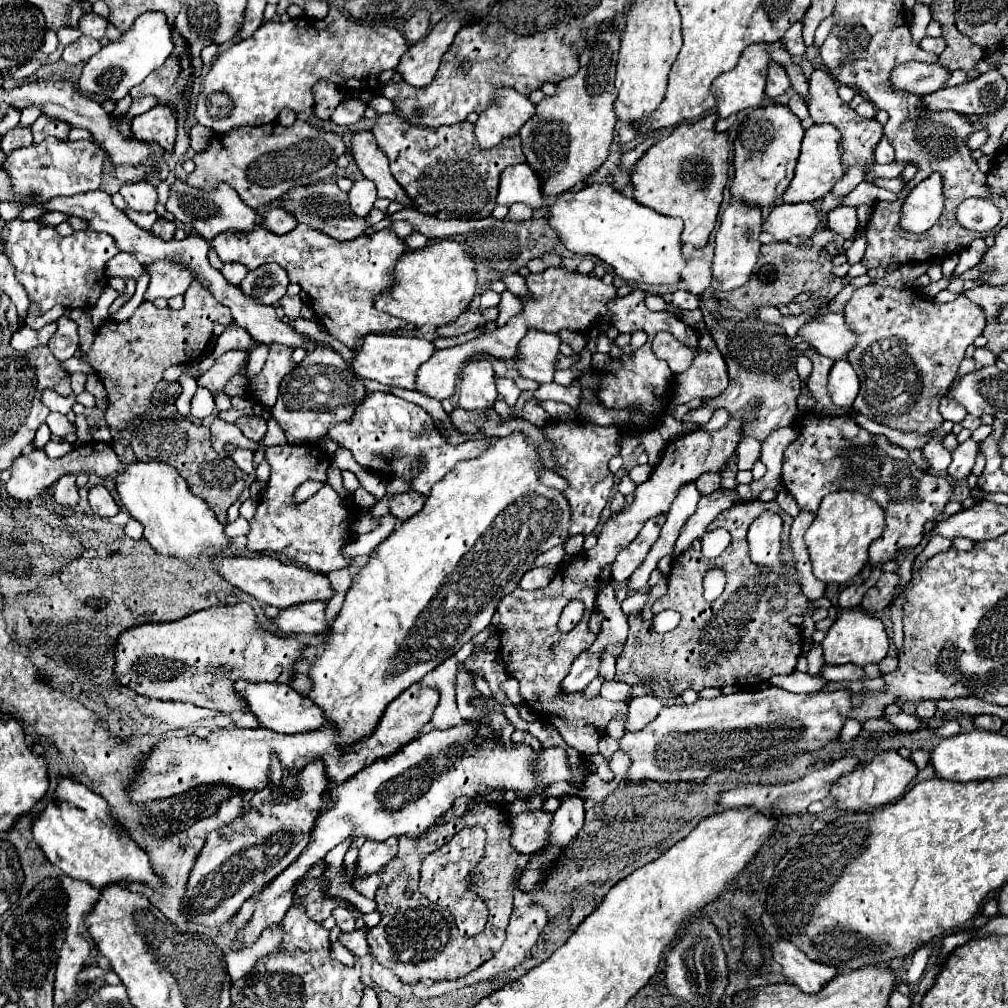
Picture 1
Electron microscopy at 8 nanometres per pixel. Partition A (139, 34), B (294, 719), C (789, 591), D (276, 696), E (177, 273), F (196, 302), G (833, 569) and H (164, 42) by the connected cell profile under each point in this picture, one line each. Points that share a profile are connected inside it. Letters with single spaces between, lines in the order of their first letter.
A H
B D
C
E
F
G

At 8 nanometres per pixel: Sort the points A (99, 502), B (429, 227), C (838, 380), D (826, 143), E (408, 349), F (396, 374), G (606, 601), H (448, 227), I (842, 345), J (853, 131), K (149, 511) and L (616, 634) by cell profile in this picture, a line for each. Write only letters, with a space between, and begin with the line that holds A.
A
B H
C
D
E F
G L
I
J
K

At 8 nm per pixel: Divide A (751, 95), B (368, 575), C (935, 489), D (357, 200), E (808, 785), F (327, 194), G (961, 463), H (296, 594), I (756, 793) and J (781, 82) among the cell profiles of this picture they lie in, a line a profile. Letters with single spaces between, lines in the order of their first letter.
A
B
C
D
E I
F
G
H
J

